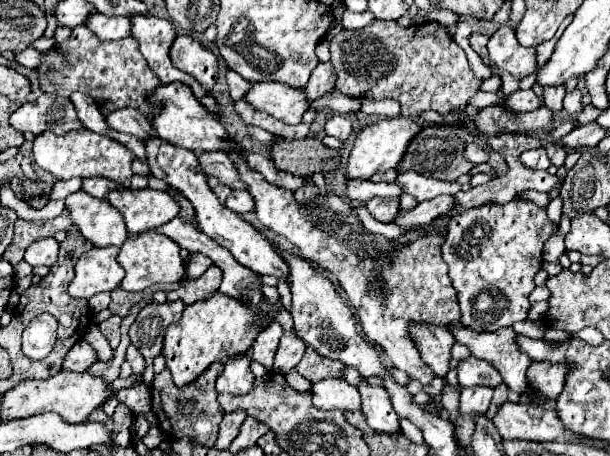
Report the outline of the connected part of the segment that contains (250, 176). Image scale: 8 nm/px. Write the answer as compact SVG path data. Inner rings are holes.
M231 140L229 144L231 150L227 154L239 170L241 180L247 184L247 190L255 198L257 220L273 232L285 236L301 250L303 258L339 282L349 298L349 304L355 308L367 340L379 346L395 368L403 370L411 380L419 380L423 386L431 384L435 376L421 360L415 344L409 340L407 324L415 320L447 326L459 320L457 290L449 282L445 260L441 260L443 236L425 236L409 246L399 246L395 250L389 246L389 240L365 230L361 220L351 212L353 206L343 198L327 194L327 198L317 196L315 202L299 206L291 190L269 184L261 172L247 166L243 148L237 140ZM377 270L385 276L387 298L369 294L369 278Z

